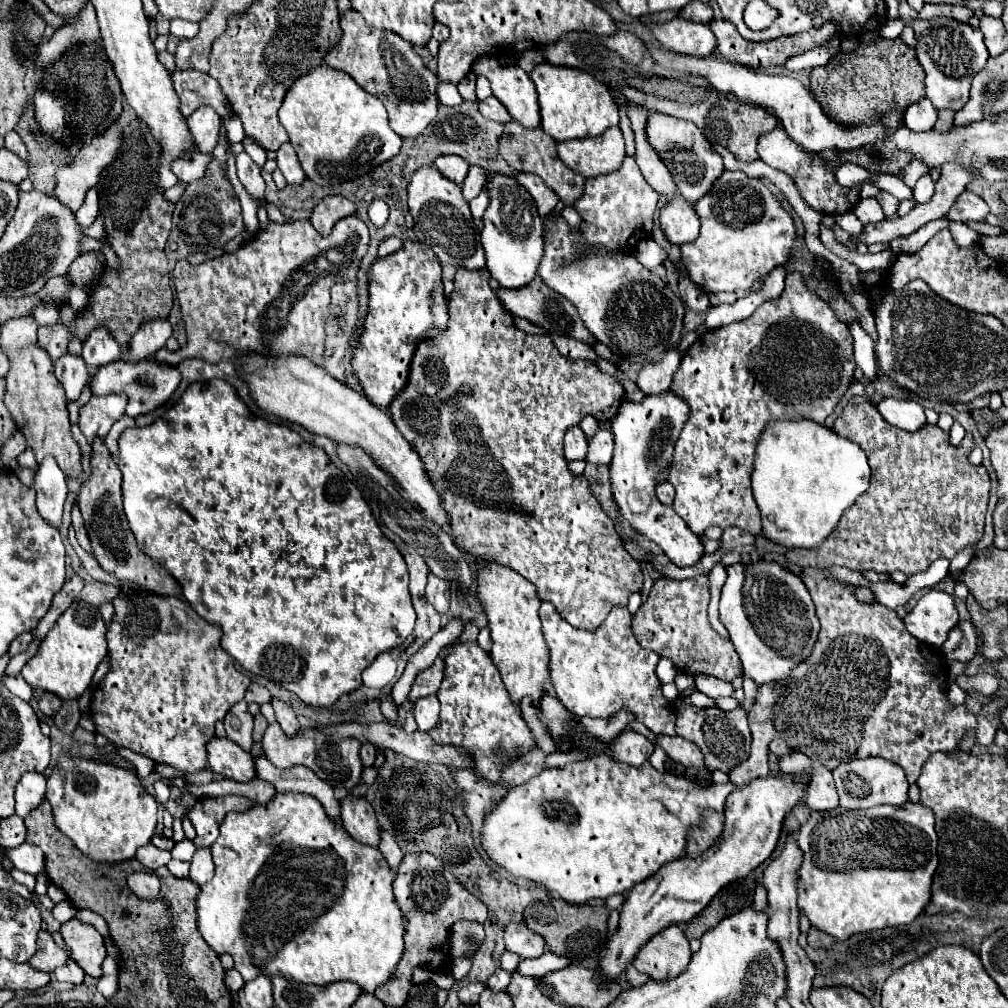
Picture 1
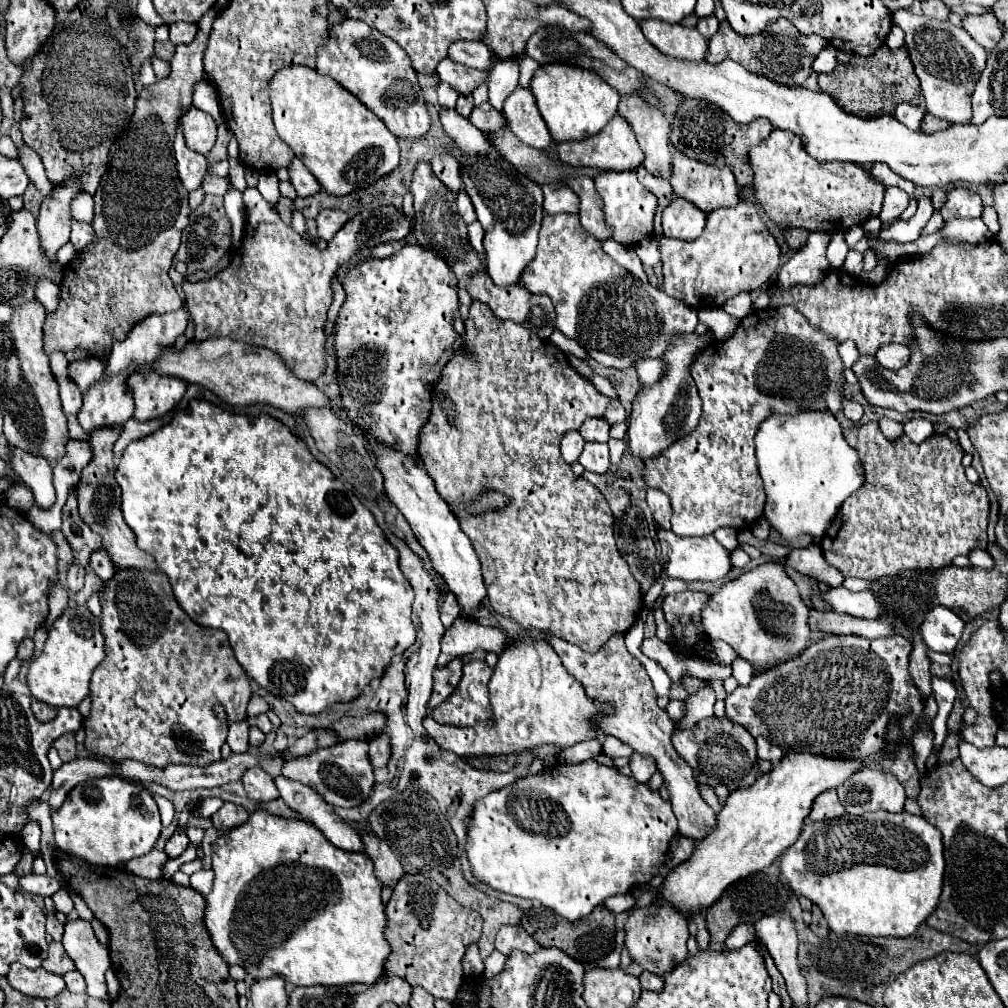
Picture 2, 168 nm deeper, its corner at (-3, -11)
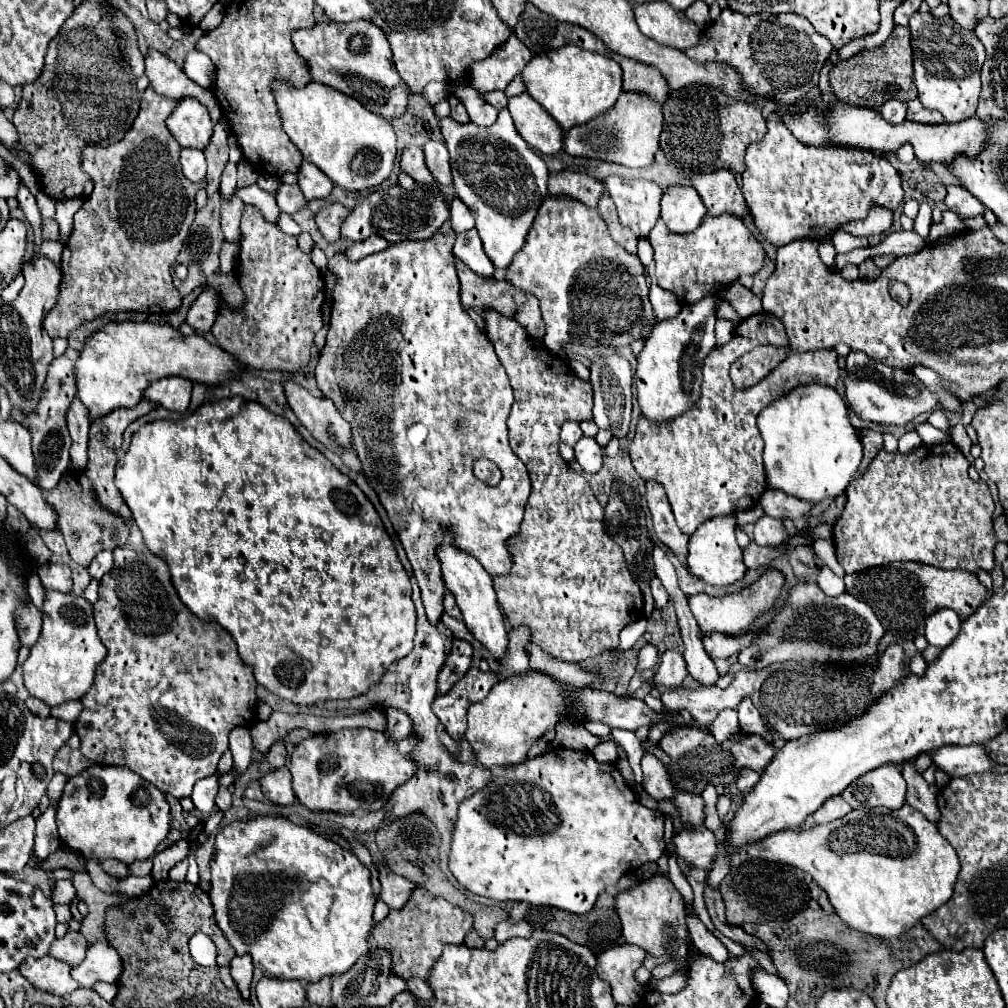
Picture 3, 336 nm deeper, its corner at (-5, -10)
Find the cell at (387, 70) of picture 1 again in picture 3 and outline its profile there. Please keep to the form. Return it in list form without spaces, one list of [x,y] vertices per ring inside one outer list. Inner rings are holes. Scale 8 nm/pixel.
[[[356,20],[348,24],[316,24],[314,28],[294,30],[292,42],[296,52],[306,60],[310,68],[310,78],[314,82],[326,84],[356,98],[368,110],[384,116],[386,120],[404,114],[410,94],[406,92],[406,84],[400,80],[394,68],[392,50],[386,34],[378,30],[376,24],[368,20]]]

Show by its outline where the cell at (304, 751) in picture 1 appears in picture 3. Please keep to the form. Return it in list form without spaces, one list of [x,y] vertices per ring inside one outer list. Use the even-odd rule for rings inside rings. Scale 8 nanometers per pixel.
[[[350,728],[304,738],[294,746],[290,772],[296,798],[310,810],[336,814],[354,814],[356,810],[376,812],[400,784],[414,776],[416,760],[402,754],[396,744],[386,742],[382,732]]]

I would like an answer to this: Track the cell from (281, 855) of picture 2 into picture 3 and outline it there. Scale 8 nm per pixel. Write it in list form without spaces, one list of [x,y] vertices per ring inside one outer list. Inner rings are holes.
[[[256,816],[252,820],[246,822],[232,822],[228,826],[224,826],[220,830],[220,834],[216,836],[216,850],[210,862],[212,868],[212,888],[210,888],[210,900],[214,906],[214,916],[216,922],[220,926],[220,930],[224,932],[224,936],[228,938],[228,942],[232,944],[232,948],[236,950],[238,956],[242,954],[250,954],[254,960],[254,966],[258,966],[266,976],[274,976],[274,978],[282,978],[282,980],[308,980],[308,982],[316,982],[322,976],[330,976],[330,974],[342,974],[346,970],[350,970],[350,966],[364,954],[368,954],[368,934],[374,926],[372,920],[372,910],[374,910],[374,896],[372,896],[372,884],[370,884],[370,870],[350,852],[344,850],[342,846],[338,846],[334,840],[318,834],[312,826],[306,824],[294,824],[288,818],[282,816]]]

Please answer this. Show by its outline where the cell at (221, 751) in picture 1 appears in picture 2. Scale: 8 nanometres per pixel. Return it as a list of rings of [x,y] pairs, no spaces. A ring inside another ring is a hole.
[[[252,767],[246,769],[242,775],[242,785],[248,793],[248,799],[252,801],[272,801],[278,797],[278,789],[272,781],[272,777],[262,769],[262,767]]]

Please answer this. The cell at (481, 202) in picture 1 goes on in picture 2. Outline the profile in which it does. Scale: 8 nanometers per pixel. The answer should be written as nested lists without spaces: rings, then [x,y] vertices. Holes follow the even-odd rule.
[[[474,221],[474,223],[468,225],[468,235],[470,235],[470,243],[472,243],[472,247],[480,253],[480,257],[484,257],[484,247],[482,247],[484,229],[482,229],[480,221]]]

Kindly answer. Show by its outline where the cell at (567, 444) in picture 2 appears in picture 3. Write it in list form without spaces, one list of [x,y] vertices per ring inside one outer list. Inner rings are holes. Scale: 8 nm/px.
[[[566,422],[566,424],[562,424],[562,430],[560,430],[560,440],[562,442],[566,442],[568,446],[574,446],[580,438],[582,438],[582,430],[580,430],[578,422]]]

